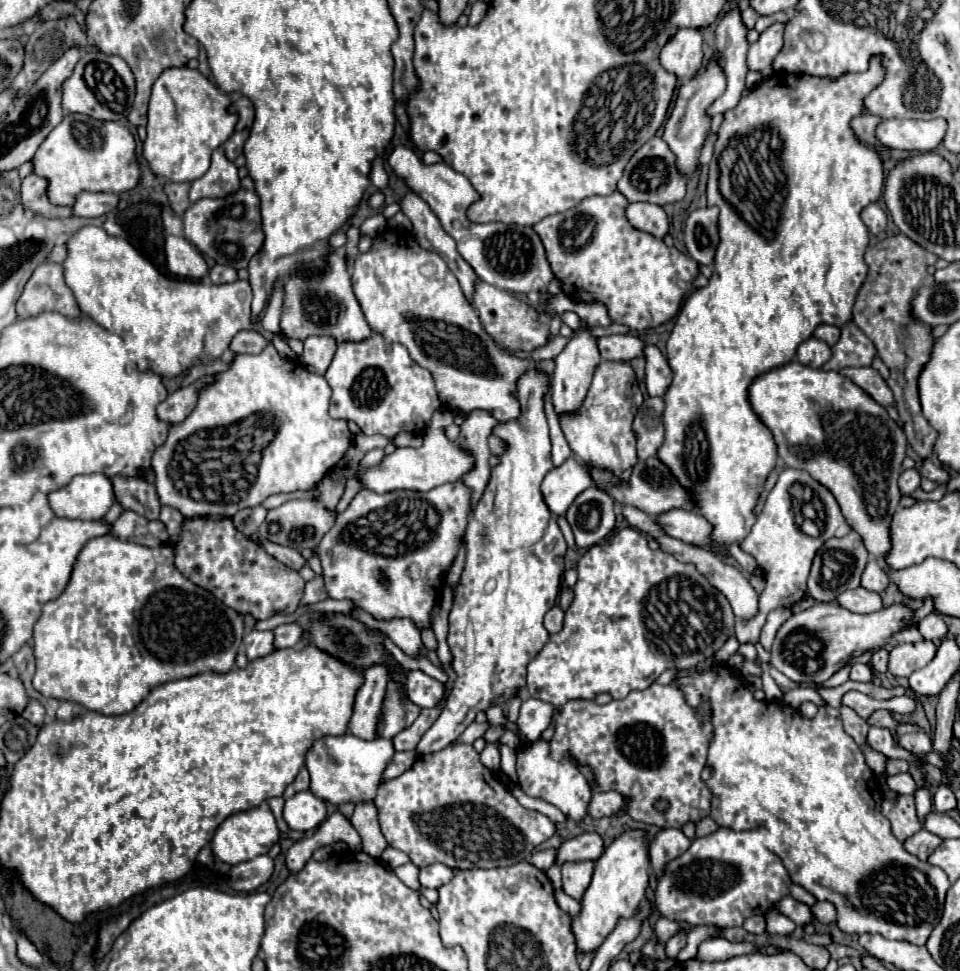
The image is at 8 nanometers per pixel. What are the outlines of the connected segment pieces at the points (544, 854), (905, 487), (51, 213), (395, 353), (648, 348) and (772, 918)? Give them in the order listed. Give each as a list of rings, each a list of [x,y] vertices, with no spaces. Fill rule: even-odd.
[[[542,850],[542,852],[534,852],[528,862],[538,870],[546,872],[554,864],[554,858],[556,858],[556,850]]]
[[[916,468],[904,470],[898,478],[898,488],[902,494],[914,494],[914,490],[920,486],[920,474]]]
[[[30,174],[22,180],[22,204],[24,208],[42,214],[46,218],[68,218],[72,216],[70,208],[62,208],[62,206],[54,206],[48,200],[48,180],[44,176],[36,176]]]
[[[372,334],[372,338],[364,342],[338,344],[326,380],[332,388],[330,416],[356,422],[366,436],[382,434],[392,440],[402,430],[414,432],[418,428],[418,432],[422,432],[432,414],[442,406],[434,376],[412,362],[404,346],[394,344],[392,352],[388,352],[380,334]]]
[[[654,344],[644,346],[646,356],[646,388],[650,396],[664,396],[668,386],[672,384],[672,370],[668,360]]]
[[[772,908],[768,914],[766,914],[766,932],[768,934],[782,934],[782,936],[788,936],[788,934],[794,934],[796,930],[796,924],[786,918],[780,910]]]

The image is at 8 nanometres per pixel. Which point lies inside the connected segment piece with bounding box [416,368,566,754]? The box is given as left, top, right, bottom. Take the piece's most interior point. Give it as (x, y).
(511, 578)

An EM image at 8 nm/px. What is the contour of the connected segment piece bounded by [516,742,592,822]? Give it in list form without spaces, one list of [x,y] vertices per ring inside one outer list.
[[[532,742],[528,748],[520,748],[516,772],[518,772],[520,788],[528,796],[542,798],[542,800],[554,804],[568,818],[572,818],[576,822],[580,822],[588,816],[588,804],[590,804],[590,798],[592,798],[592,788],[590,788],[586,776],[574,764],[550,758],[548,756],[548,742]]]

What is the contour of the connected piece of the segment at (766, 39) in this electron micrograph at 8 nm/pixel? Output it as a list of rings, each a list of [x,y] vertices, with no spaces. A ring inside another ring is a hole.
[[[774,22],[760,34],[758,42],[750,44],[748,48],[748,66],[752,70],[758,70],[764,80],[774,74],[772,60],[782,50],[782,34],[784,34],[784,24]]]

